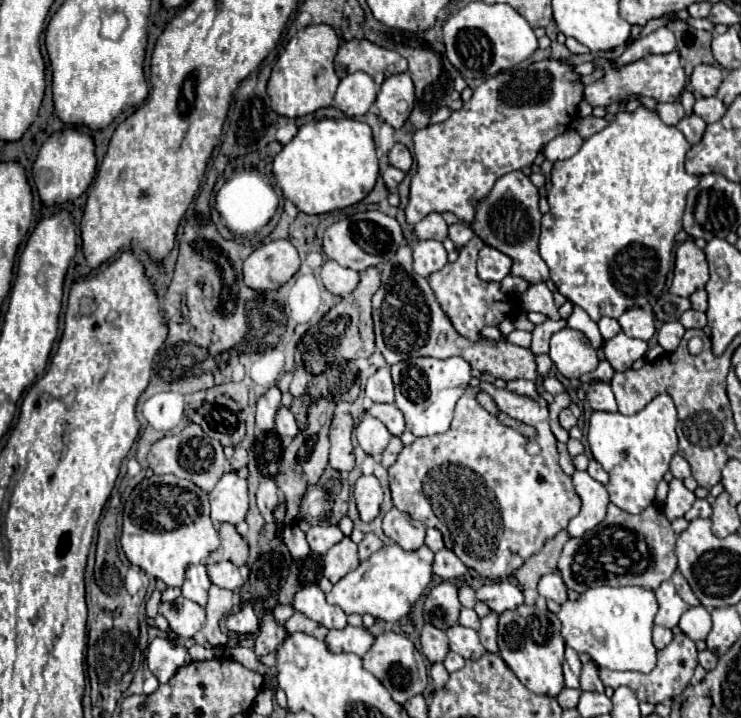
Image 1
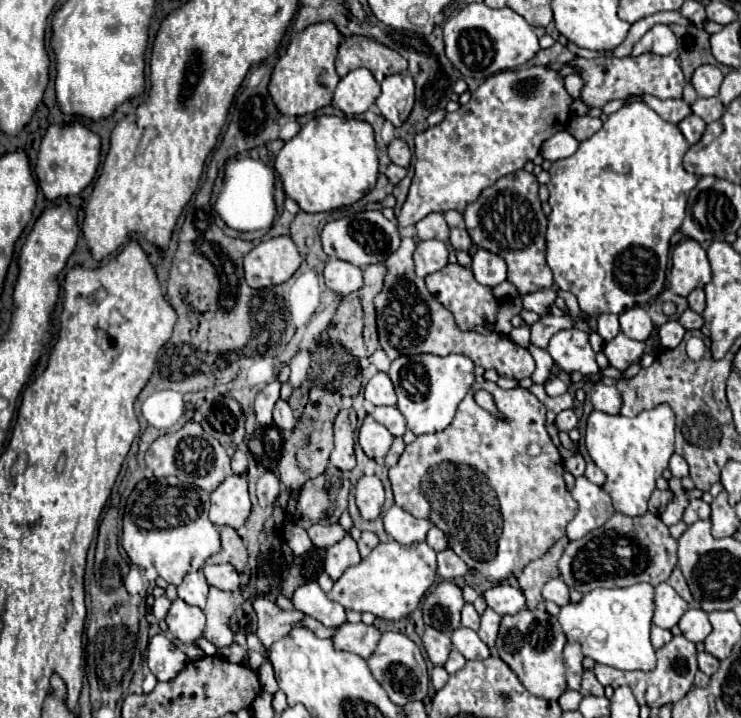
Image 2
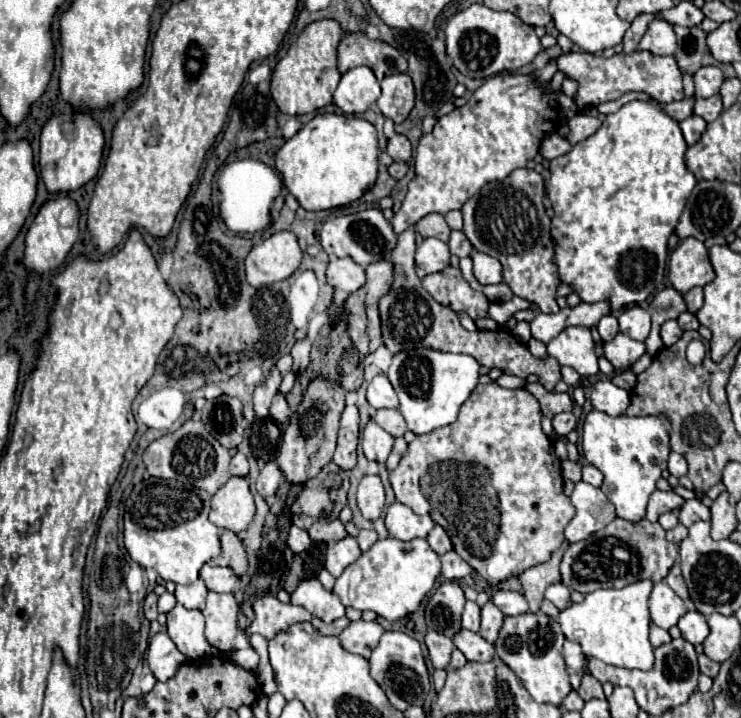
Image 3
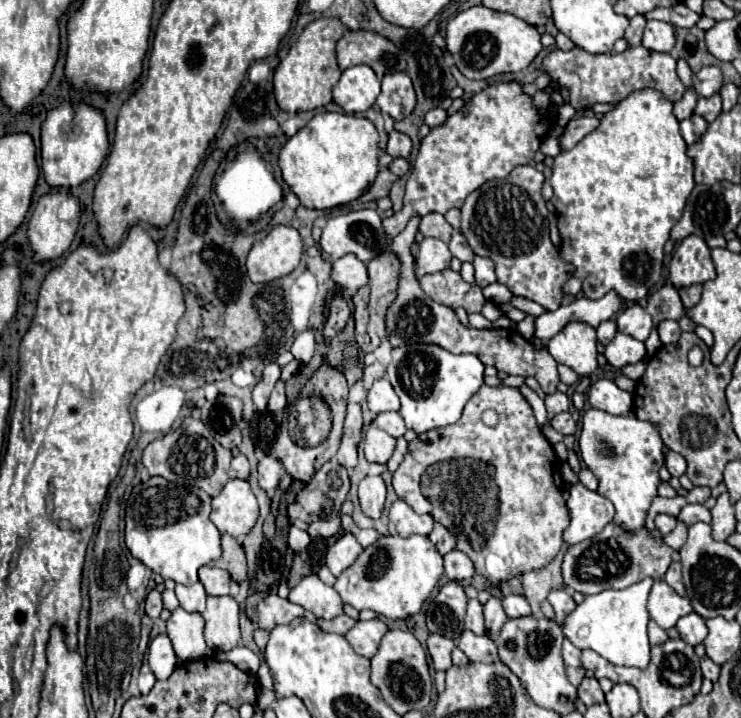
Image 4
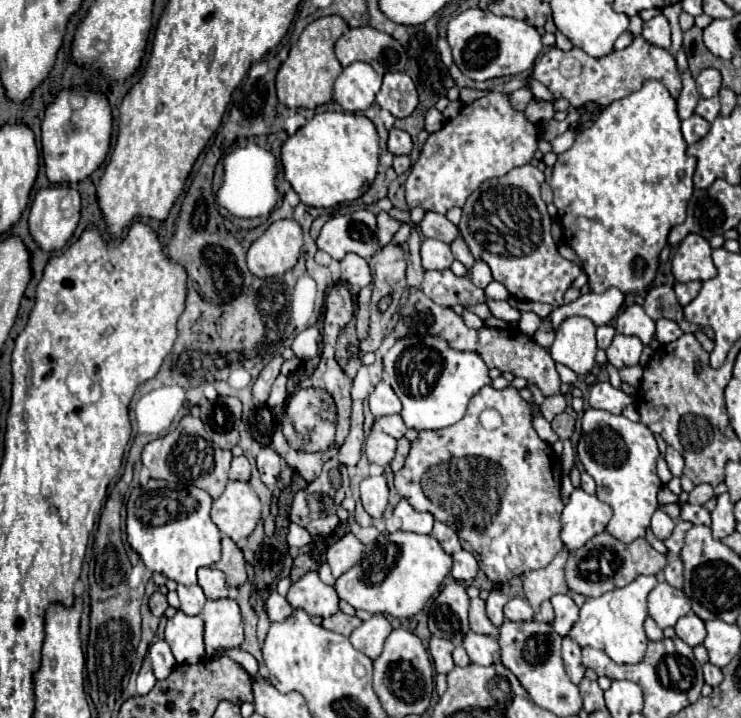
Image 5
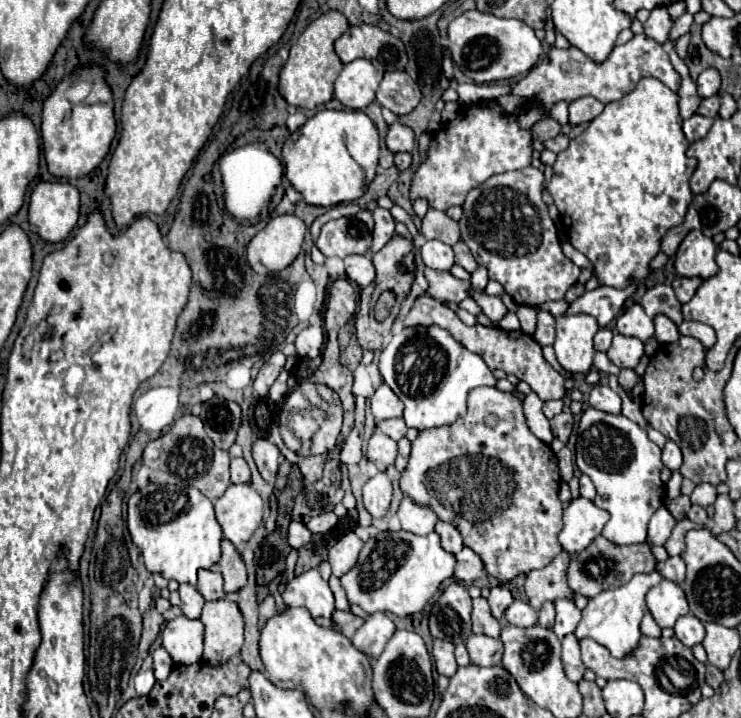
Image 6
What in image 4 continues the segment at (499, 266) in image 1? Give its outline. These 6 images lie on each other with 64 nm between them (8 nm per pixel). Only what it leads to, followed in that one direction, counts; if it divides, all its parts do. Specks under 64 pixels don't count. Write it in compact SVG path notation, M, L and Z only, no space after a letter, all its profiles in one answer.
M476 256L472 264L474 264L474 270L476 270L474 280L476 280L476 284L478 284L480 288L496 282L496 274L494 274L494 264L492 264L492 260L482 258L482 256Z

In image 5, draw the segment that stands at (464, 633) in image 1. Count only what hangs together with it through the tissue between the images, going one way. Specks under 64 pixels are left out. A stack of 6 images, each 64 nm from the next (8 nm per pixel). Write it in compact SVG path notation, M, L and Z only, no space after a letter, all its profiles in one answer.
M468 632L464 636L464 648L470 656L470 662L480 664L480 666L490 666L496 658L496 650L500 652L500 644L496 638L474 634L474 632Z

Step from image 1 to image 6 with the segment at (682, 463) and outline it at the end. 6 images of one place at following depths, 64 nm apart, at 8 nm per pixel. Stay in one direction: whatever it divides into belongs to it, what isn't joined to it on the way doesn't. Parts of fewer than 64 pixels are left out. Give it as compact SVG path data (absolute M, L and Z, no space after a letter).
M666 440L664 448L662 448L662 462L664 462L664 466L670 468L670 470L678 470L680 464L682 464L680 448L678 448L672 440Z

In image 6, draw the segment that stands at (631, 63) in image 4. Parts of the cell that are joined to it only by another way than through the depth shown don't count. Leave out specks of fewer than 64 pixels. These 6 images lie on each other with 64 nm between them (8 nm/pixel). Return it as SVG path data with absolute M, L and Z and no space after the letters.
M638 34L630 42L616 46L612 50L612 54L600 64L590 60L578 48L570 46L566 50L558 50L552 46L552 50L522 80L518 80L512 86L510 94L524 98L526 108L538 108L540 106L546 112L550 112L556 102L562 102L562 100L572 102L572 100L582 98L582 96L594 96L602 104L620 100L644 76L652 76L652 78L662 80L674 92L680 88L680 74L674 70L662 44L656 44L656 40L648 38L646 34Z

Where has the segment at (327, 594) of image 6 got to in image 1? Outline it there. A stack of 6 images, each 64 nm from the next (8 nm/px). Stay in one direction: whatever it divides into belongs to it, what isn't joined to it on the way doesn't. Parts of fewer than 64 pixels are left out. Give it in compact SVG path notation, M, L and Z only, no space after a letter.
M308 584L300 592L296 592L292 606L308 616L310 620L326 626L328 630L332 628L344 628L346 626L346 614L340 606L332 606L326 602L324 592L320 590L318 584Z

